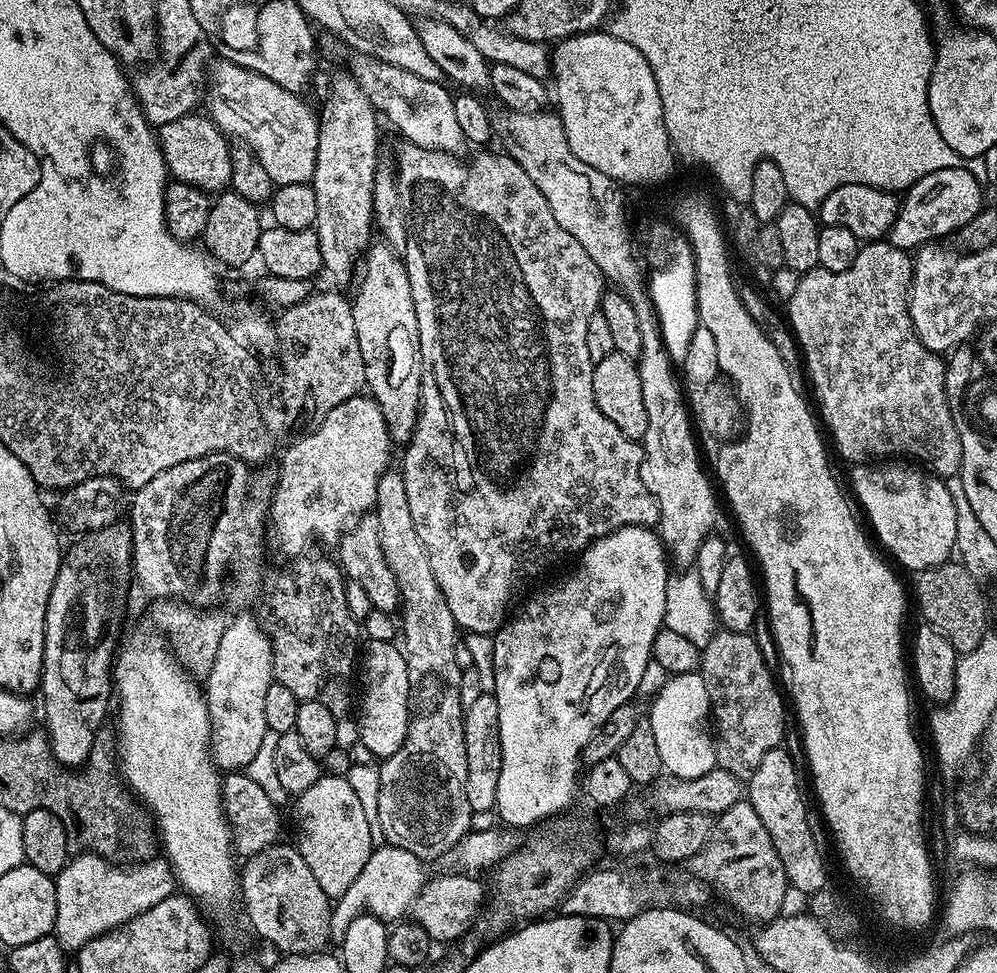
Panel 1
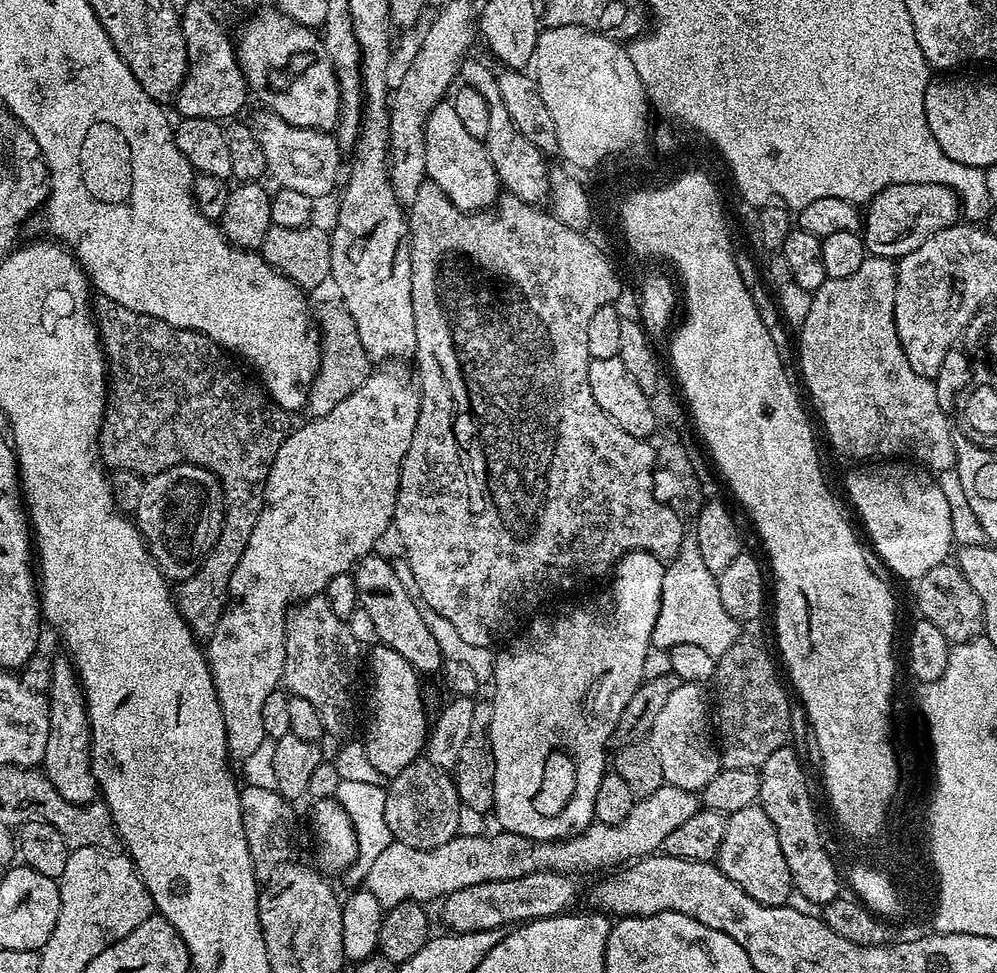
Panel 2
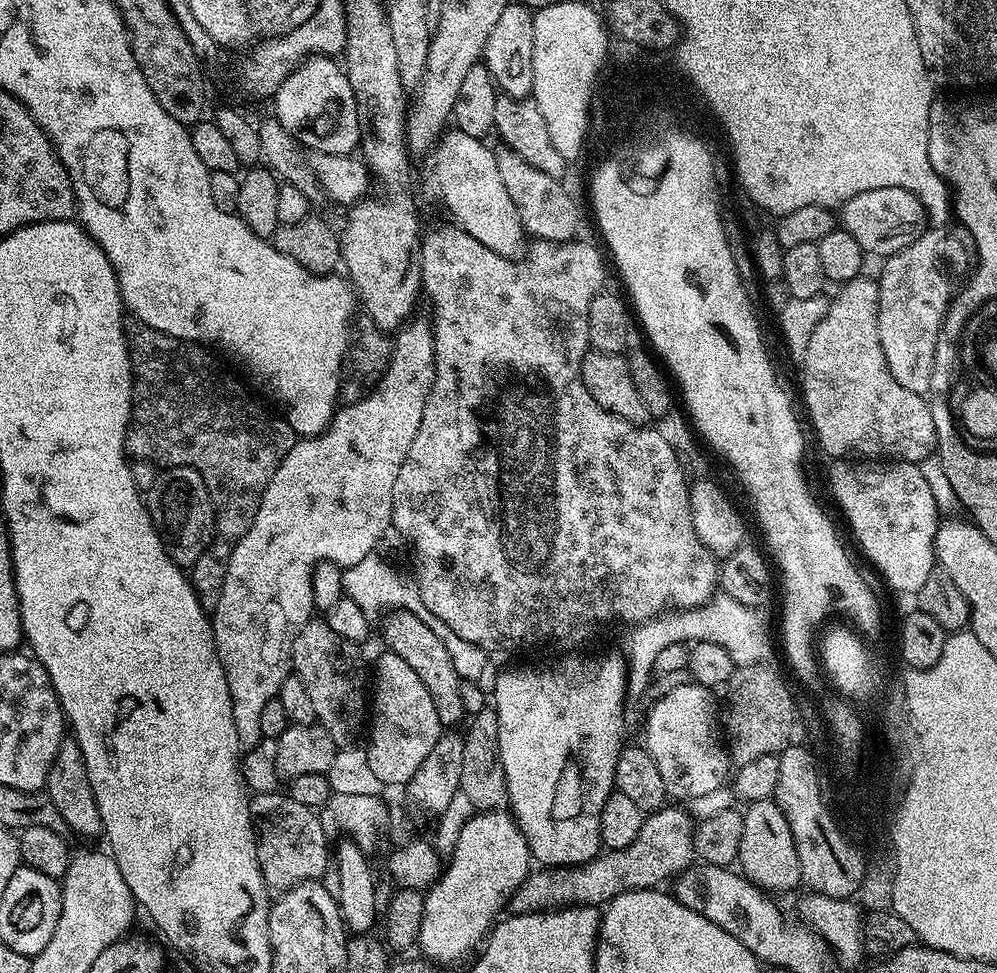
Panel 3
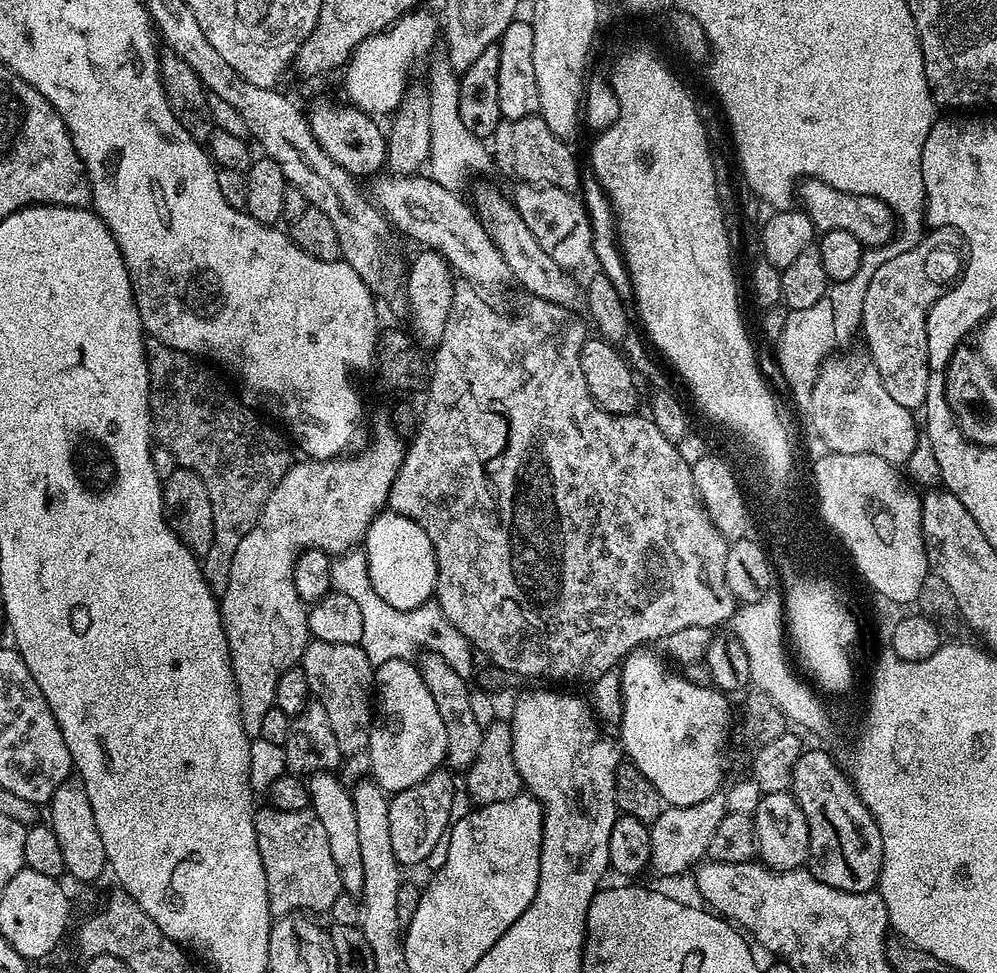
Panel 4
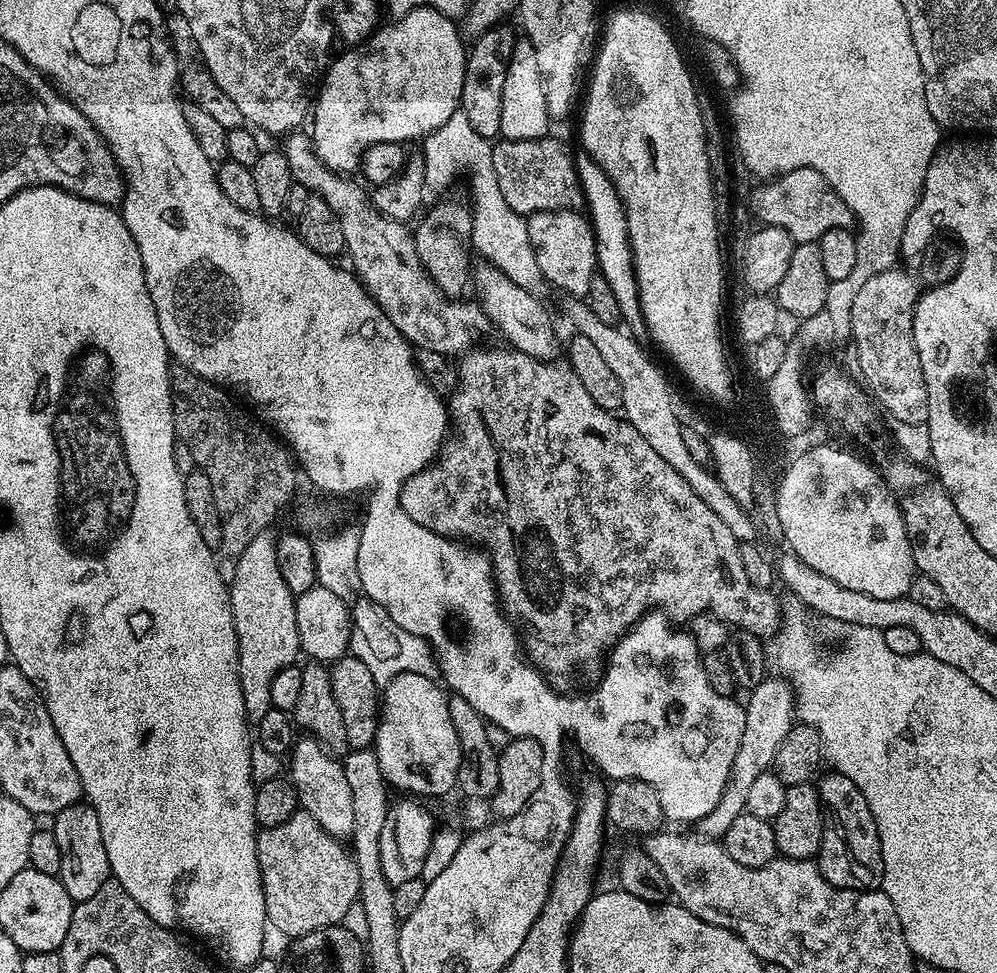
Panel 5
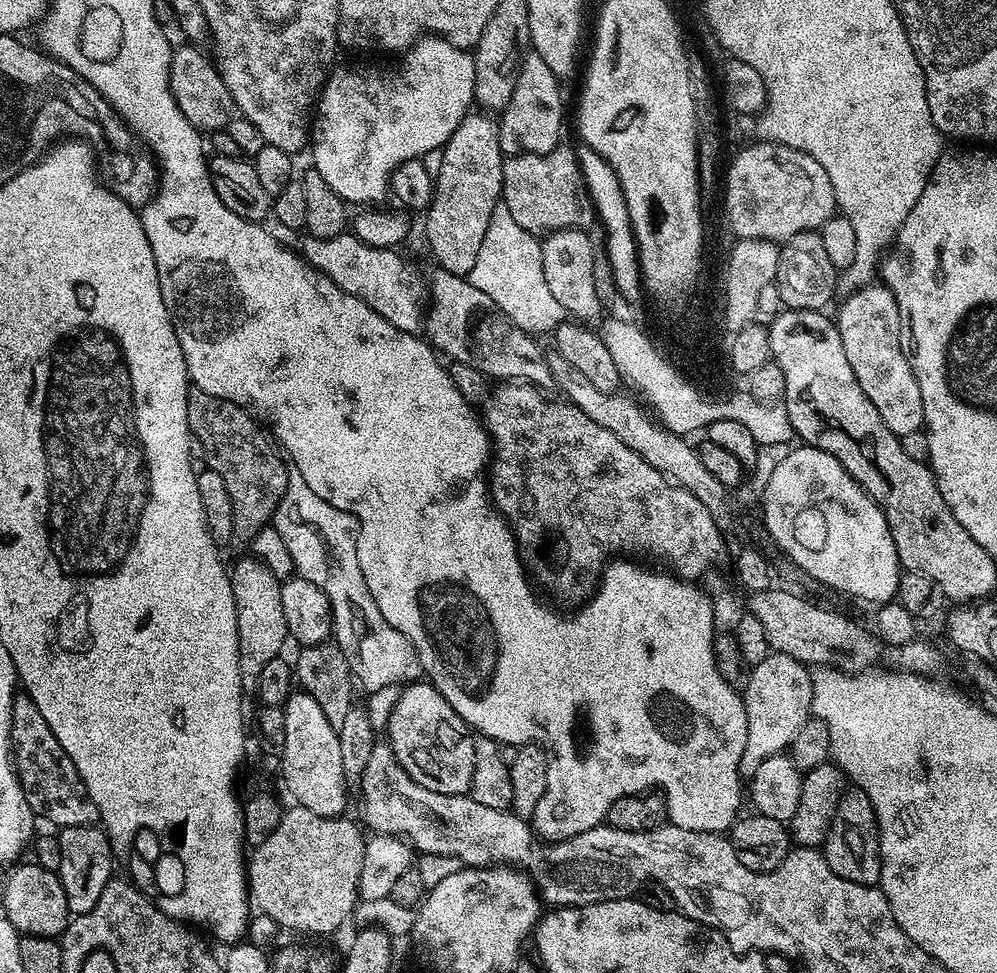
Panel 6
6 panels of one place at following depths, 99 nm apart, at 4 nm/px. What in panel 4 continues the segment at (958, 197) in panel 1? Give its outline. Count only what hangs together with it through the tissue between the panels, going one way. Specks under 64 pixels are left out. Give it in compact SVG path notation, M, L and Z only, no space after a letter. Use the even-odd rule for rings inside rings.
M808 178L799 185L798 204L812 220L817 233L846 230L849 234L854 234L854 238L858 238L858 242L862 242L865 249L882 247L892 239L898 228L898 221L886 202L873 196L843 192L821 180Z

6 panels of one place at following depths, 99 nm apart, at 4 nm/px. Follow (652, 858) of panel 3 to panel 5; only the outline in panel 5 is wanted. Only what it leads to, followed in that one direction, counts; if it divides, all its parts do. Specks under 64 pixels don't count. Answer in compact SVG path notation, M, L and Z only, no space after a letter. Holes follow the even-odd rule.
M772 674L761 679L760 683L751 689L752 692L744 704L746 714L746 730L742 730L742 742L738 746L738 754L734 754L734 766L730 770L728 784L722 790L722 798L710 814L706 814L698 822L698 832L701 837L719 841L730 830L734 818L743 814L746 806L746 798L750 791L750 785L758 774L769 771L773 767L778 752L778 746L782 744L782 738L794 723L794 693L792 685L779 675Z

